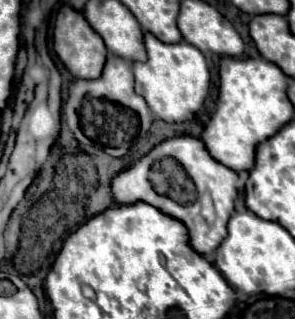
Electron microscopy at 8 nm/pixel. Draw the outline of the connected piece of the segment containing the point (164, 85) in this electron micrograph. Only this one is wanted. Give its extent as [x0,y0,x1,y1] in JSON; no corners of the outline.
[132,33,210,123]

